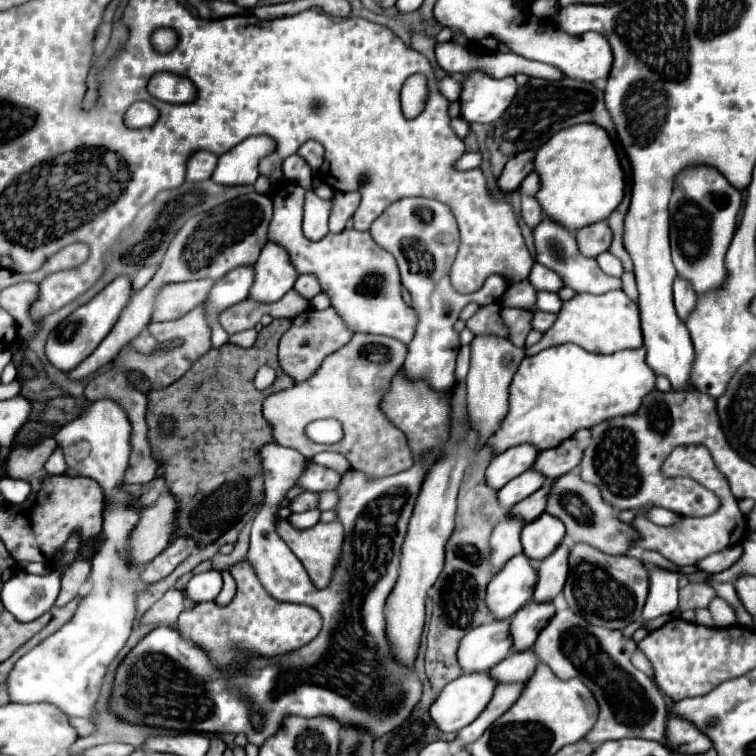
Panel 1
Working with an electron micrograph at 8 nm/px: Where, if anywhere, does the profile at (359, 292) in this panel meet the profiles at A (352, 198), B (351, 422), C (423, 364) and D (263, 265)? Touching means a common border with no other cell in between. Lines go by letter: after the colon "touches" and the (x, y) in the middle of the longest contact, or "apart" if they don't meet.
A: touches (337, 232)
B: touches (382, 335)
C: touches (387, 252)
D: touches (286, 255)

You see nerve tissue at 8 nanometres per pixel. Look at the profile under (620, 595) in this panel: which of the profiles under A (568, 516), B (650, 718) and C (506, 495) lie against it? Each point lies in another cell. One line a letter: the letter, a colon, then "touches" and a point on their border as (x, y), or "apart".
A: touches (600, 548)
B: touches (590, 622)
C: apart

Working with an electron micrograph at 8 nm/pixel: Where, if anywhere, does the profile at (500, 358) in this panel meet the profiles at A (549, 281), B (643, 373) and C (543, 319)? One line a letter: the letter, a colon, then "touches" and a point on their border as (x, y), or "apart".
A: apart
B: touches (507, 401)
C: apart

